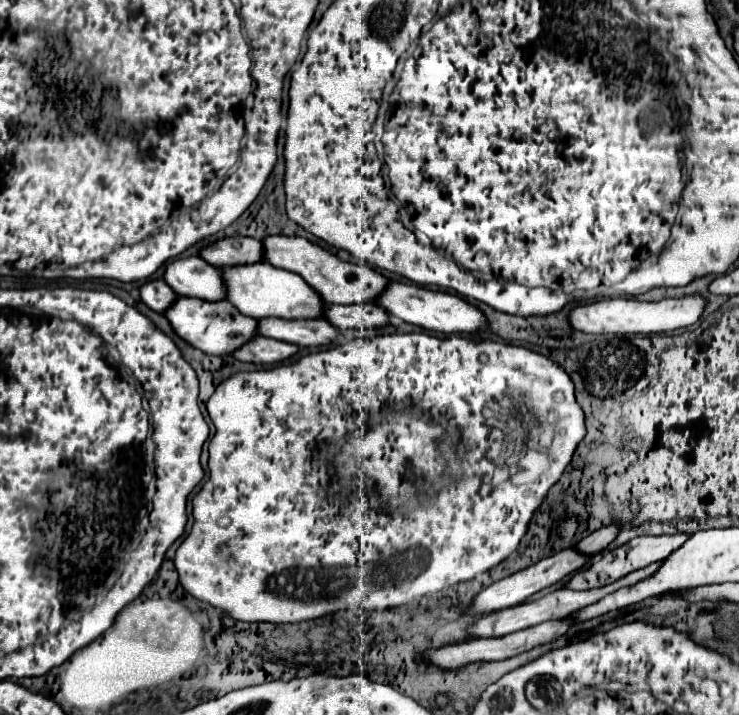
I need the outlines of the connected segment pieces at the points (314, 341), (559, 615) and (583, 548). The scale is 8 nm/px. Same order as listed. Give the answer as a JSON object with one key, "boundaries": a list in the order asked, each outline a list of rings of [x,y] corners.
{"boundaries":[[[[265,317],[259,319],[257,333],[277,339],[277,341],[287,341],[299,347],[319,347],[327,345],[337,337],[337,329],[323,317],[319,319],[277,319],[277,317]]],[[[651,563],[651,565],[643,567],[643,569],[637,569],[637,571],[629,573],[629,575],[625,575],[623,579],[617,579],[615,583],[609,583],[609,585],[599,587],[599,589],[589,589],[589,591],[559,589],[559,591],[553,591],[553,593],[549,593],[549,595],[545,595],[545,597],[541,597],[541,599],[535,599],[535,601],[531,601],[531,603],[521,603],[521,605],[515,605],[515,607],[509,607],[509,609],[501,609],[501,611],[497,611],[497,613],[489,613],[489,615],[477,619],[477,621],[471,625],[469,631],[467,631],[467,635],[469,635],[469,637],[477,637],[477,639],[481,639],[481,637],[503,637],[503,635],[509,635],[509,633],[515,633],[515,631],[521,631],[521,629],[527,629],[527,627],[535,627],[535,625],[545,623],[545,621],[563,619],[563,617],[571,615],[573,611],[577,611],[577,609],[581,609],[581,607],[587,607],[587,605],[591,605],[591,603],[597,603],[597,601],[603,599],[607,593],[613,593],[613,591],[617,591],[617,589],[621,589],[621,587],[625,587],[625,585],[633,585],[633,583],[637,583],[637,581],[649,577],[653,571],[657,571],[657,565],[659,565],[659,563]]],[[[617,525],[601,527],[601,529],[597,529],[595,533],[591,533],[589,537],[581,539],[581,541],[575,545],[575,549],[577,549],[577,553],[581,553],[581,555],[595,557],[595,555],[599,555],[599,553],[617,537],[617,531],[619,531]]]]}

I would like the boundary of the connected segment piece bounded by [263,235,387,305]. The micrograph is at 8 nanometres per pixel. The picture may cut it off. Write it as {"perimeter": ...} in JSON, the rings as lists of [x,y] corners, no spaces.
{"perimeter":[[[269,235],[263,239],[263,261],[271,263],[273,267],[293,271],[305,279],[309,287],[313,287],[319,297],[327,303],[369,303],[375,301],[375,297],[385,289],[387,277],[377,273],[375,269],[367,265],[347,263],[341,261],[337,255],[325,251],[323,247],[303,239],[303,237],[285,237],[285,235]]]}

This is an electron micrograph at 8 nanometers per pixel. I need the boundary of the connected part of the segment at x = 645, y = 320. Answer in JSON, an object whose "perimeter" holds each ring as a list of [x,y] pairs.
{"perimeter":[[[699,295],[683,299],[661,299],[657,303],[643,303],[635,299],[601,299],[591,305],[579,305],[569,311],[569,327],[581,333],[663,333],[693,325],[705,307]]]}

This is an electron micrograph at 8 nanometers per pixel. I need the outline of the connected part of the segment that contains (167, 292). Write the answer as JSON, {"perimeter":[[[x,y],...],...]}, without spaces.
{"perimeter":[[[163,279],[143,283],[139,287],[139,293],[141,293],[141,301],[157,313],[165,313],[165,309],[177,299],[173,289]]]}

